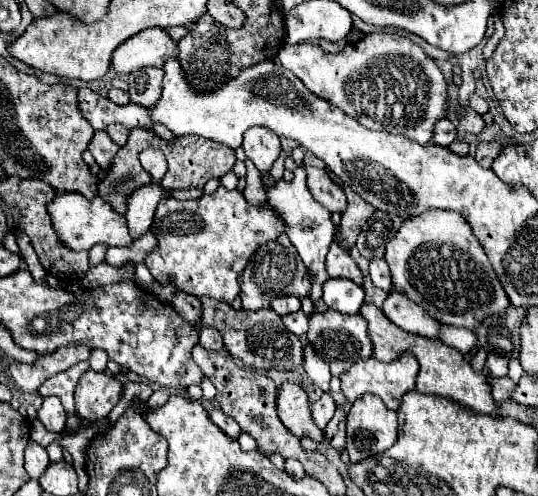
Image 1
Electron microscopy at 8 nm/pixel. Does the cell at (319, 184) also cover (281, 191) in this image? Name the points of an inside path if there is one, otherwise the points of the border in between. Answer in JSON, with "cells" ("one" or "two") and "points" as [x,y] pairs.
{"cells":"two","points":[[305,166],[307,185],[312,196],[333,213]]}

